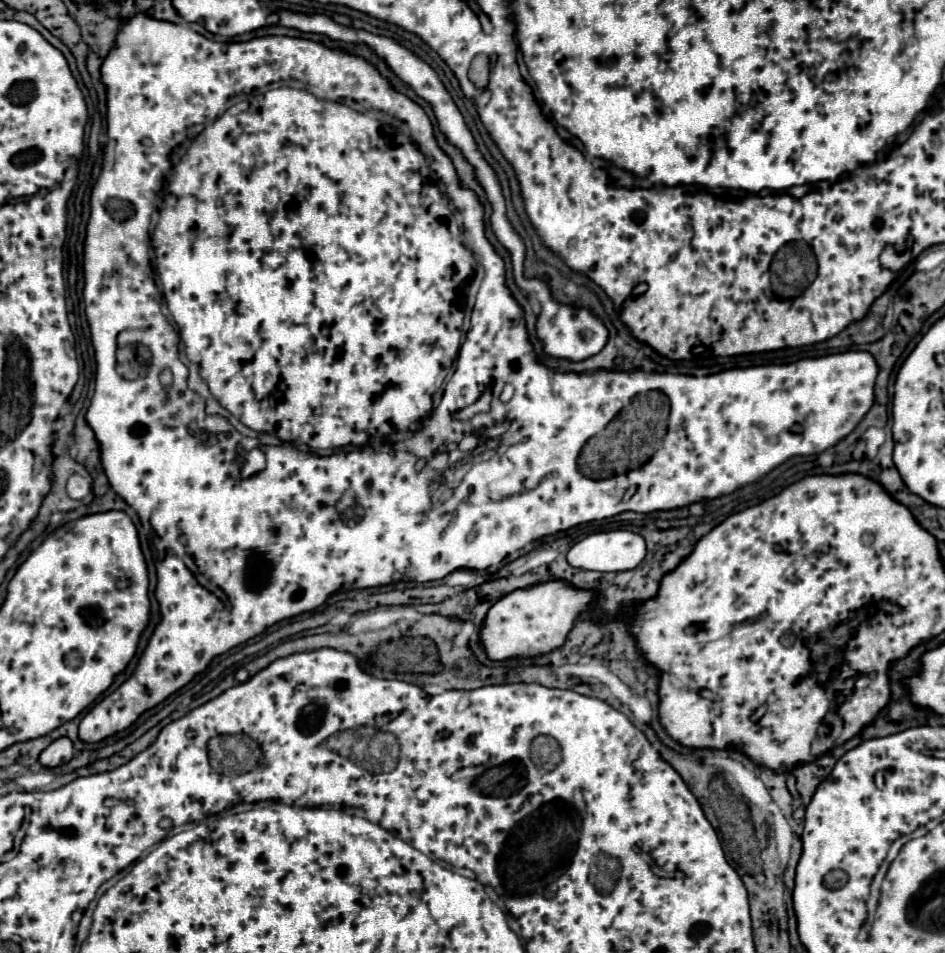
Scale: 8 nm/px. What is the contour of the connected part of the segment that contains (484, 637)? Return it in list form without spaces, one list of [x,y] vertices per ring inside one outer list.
[[[560,579],[516,589],[500,597],[488,609],[480,627],[480,643],[490,661],[508,661],[514,657],[540,657],[564,645],[564,633],[572,629],[576,613],[580,613],[580,609],[584,609],[588,601],[592,601],[592,593],[584,593],[584,589],[572,589],[568,581]]]

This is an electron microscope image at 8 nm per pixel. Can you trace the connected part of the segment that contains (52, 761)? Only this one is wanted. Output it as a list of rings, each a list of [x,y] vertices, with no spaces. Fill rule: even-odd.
[[[62,737],[62,739],[56,739],[54,743],[50,743],[42,753],[40,753],[40,765],[42,767],[60,767],[64,763],[68,763],[72,759],[74,751],[72,751],[72,741]]]

